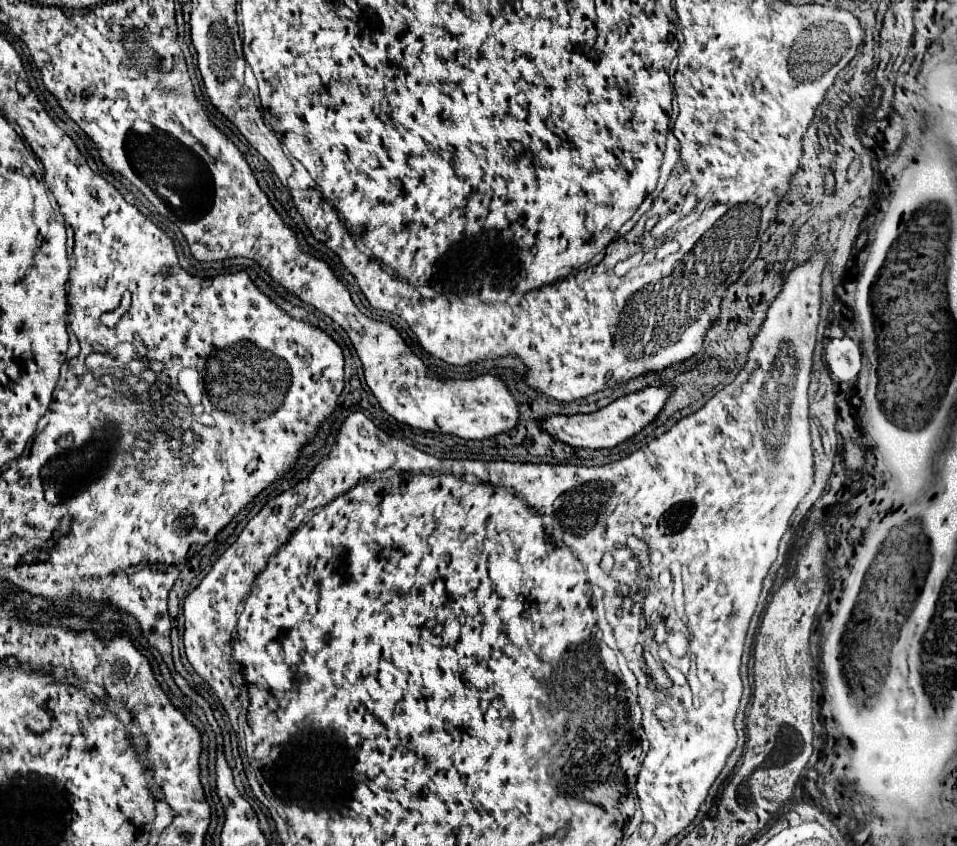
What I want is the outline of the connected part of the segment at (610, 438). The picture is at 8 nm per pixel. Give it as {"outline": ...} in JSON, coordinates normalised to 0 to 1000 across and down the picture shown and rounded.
{"outline":[[[688,450],[683,455],[677,455],[665,465],[652,467],[644,474],[639,474],[637,479],[633,479],[631,483],[625,483],[621,488],[614,491],[577,491],[566,495],[566,505],[571,509],[575,509],[577,517],[598,526],[598,528],[608,528],[608,531],[637,531],[648,526],[650,521],[662,517],[665,512],[669,512],[673,505],[677,505],[685,491],[692,486],[692,481],[696,479],[698,469],[704,465],[706,455],[696,453],[696,450]]]}

